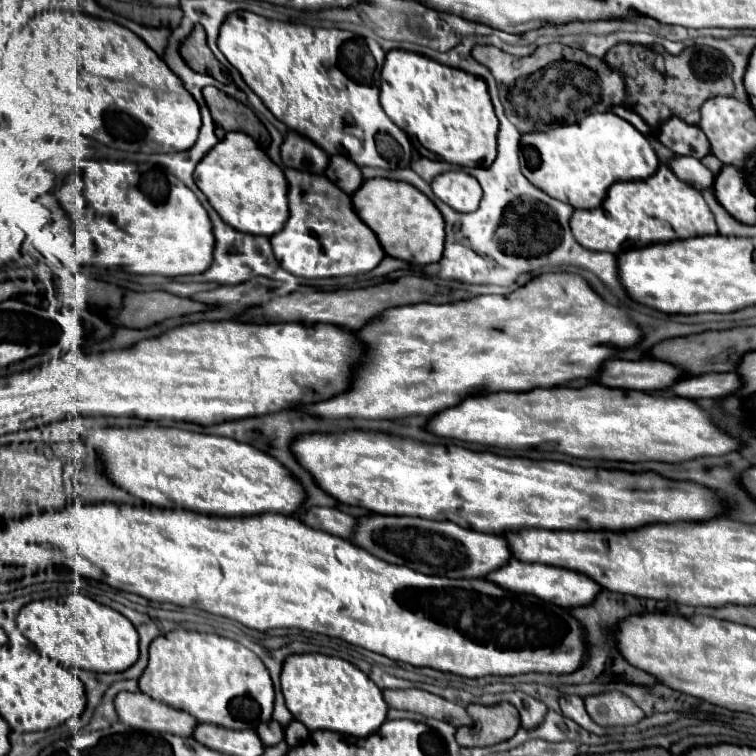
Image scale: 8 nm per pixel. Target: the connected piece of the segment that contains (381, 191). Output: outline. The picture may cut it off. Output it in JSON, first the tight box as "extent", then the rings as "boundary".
{"extent":[353,179,445,265],"boundary":[[[367,179],[359,191],[353,193],[353,207],[373,229],[387,255],[419,265],[437,263],[441,259],[445,245],[443,217],[439,209],[413,185],[389,179]]]}

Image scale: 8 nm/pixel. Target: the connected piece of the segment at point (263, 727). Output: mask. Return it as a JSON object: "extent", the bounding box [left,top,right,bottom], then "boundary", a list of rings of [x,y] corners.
{"extent":[257,719,283,747],"boundary":[[[271,719],[257,727],[257,735],[265,747],[271,747],[271,745],[277,745],[279,741],[283,741],[283,727]]]}

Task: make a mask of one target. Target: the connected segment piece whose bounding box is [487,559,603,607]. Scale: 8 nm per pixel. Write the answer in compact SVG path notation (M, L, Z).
M513 559L511 563L507 563L503 571L495 571L495 575L487 575L487 579L495 579L499 587L507 587L509 591L523 591L561 607L587 607L603 591L599 583L591 581L587 575L581 575L579 571L553 567L553 565L541 565L541 563L523 563L519 559Z

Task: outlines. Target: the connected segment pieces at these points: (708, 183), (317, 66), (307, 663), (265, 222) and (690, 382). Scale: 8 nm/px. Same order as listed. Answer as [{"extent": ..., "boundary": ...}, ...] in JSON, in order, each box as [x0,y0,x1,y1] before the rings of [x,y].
[{"extent":[669,157,715,191],"boundary":[[[671,157],[669,159],[669,169],[685,183],[689,183],[691,187],[699,189],[699,191],[705,191],[705,189],[711,189],[713,187],[713,181],[715,181],[715,175],[699,161],[699,159],[693,159],[693,157]]]},{"extent":[217,11,411,167],"boundary":[[[235,11],[235,15],[227,17],[221,25],[217,47],[281,123],[285,123],[291,131],[313,139],[329,155],[343,155],[359,167],[409,167],[411,147],[395,147],[395,143],[409,143],[409,137],[385,115],[379,103],[379,73],[375,67],[381,67],[385,53],[379,53],[379,59],[373,57],[373,63],[365,63],[357,53],[345,53],[343,49],[347,41],[353,41],[355,37],[351,31],[313,29],[303,24],[298,24],[299,29],[295,29],[289,25],[291,23],[259,17],[251,11]]]},{"extent":[281,653,387,737],"boundary":[[[319,653],[289,655],[281,671],[281,691],[291,715],[309,731],[337,731],[355,737],[373,735],[387,715],[381,689],[355,665],[339,657]]]},{"extent":[195,131,289,237],"boundary":[[[241,131],[227,133],[197,165],[195,183],[207,195],[221,219],[237,231],[271,237],[279,233],[289,217],[287,179],[257,143]]]},{"extent":[669,373,739,399],"boundary":[[[705,373],[697,377],[681,377],[669,389],[677,397],[701,399],[701,397],[723,397],[739,387],[739,377],[733,373]]]}]

